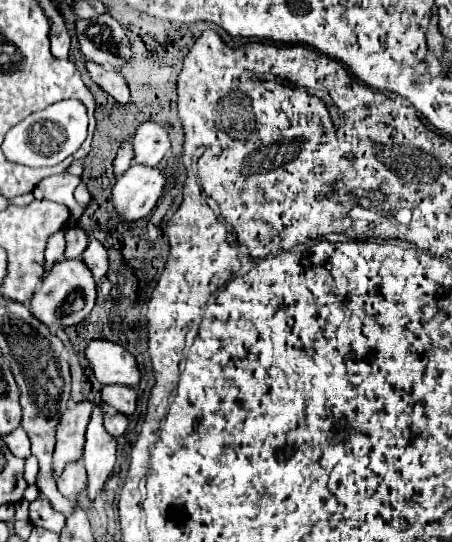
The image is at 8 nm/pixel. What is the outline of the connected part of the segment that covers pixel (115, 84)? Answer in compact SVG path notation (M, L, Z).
M86 62L86 68L88 68L92 80L102 90L106 90L116 102L120 102L120 104L130 102L130 90L128 90L126 80L120 76L120 72L106 70L106 68L102 68L100 64L94 64L94 62Z

